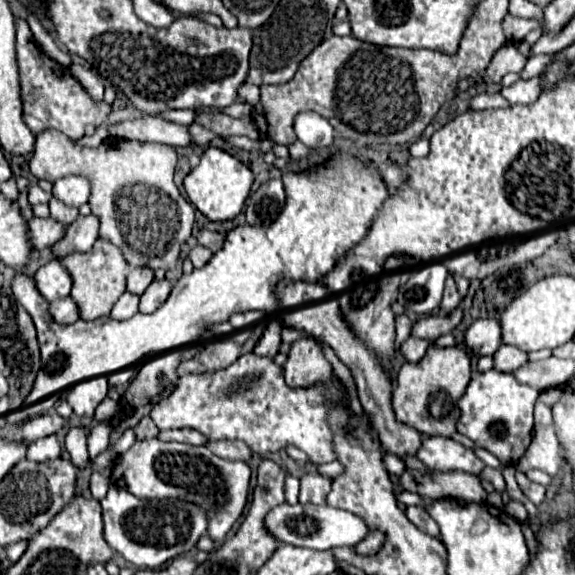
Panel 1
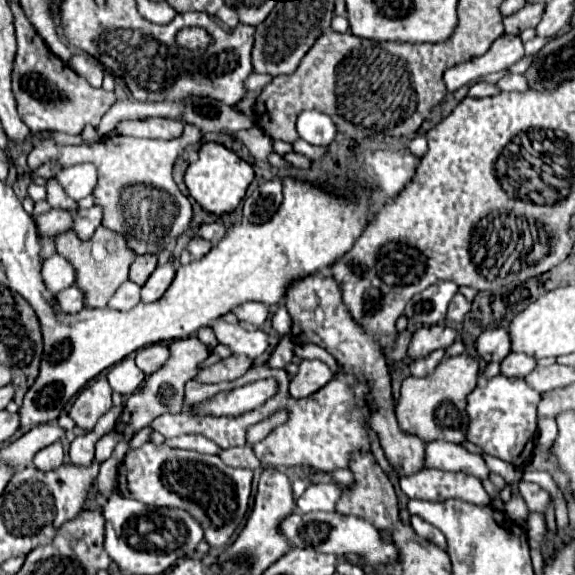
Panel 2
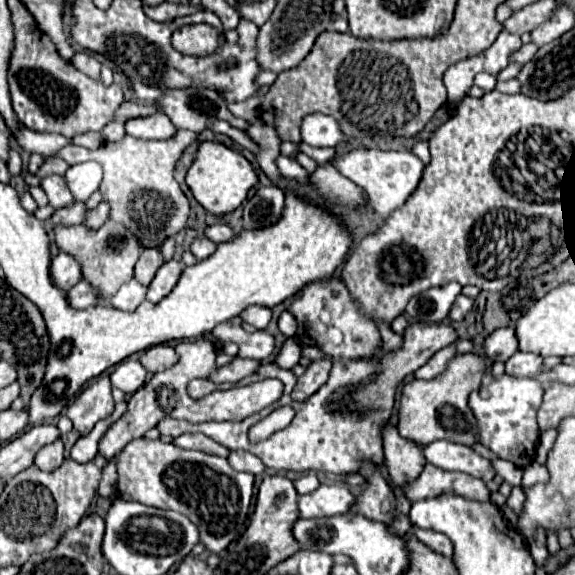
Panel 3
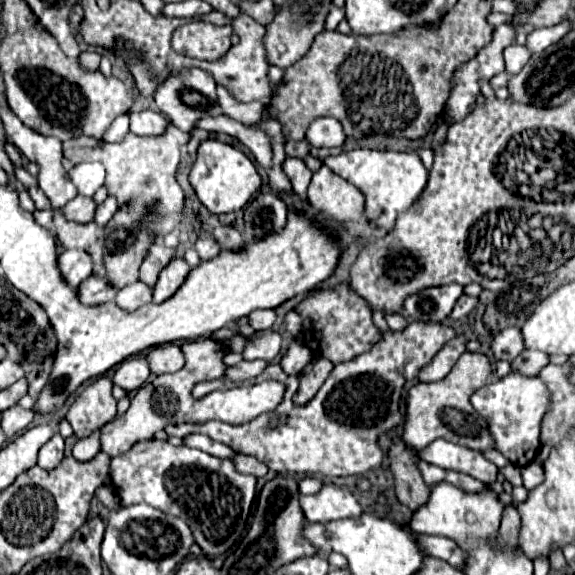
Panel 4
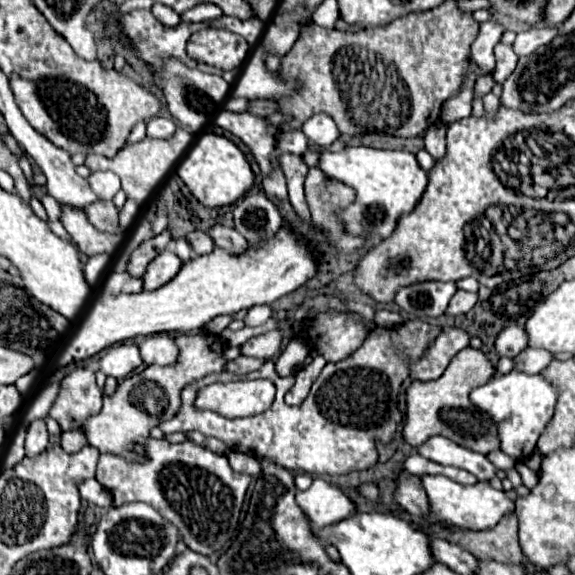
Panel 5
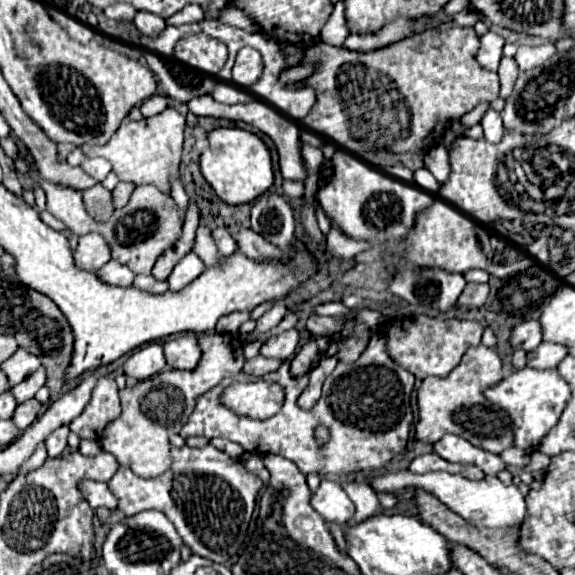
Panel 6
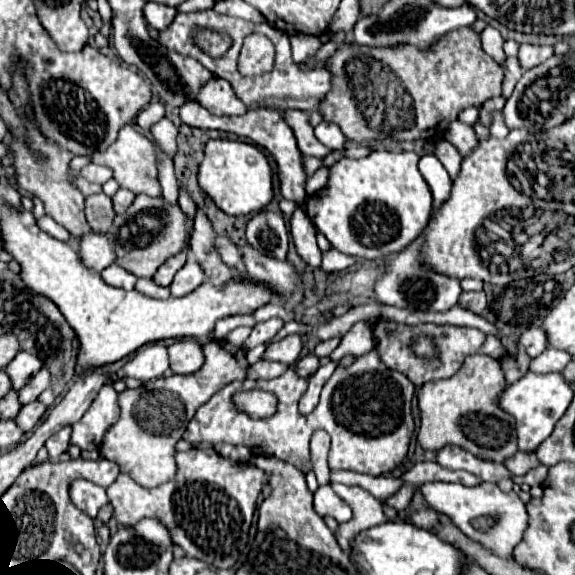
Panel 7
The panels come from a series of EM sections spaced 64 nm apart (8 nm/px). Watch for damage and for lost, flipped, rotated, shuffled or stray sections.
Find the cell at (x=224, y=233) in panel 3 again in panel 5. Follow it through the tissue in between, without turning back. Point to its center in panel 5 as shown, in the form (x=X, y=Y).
(x=235, y=243)

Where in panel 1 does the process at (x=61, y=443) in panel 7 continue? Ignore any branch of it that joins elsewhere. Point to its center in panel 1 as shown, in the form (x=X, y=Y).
(x=42, y=451)

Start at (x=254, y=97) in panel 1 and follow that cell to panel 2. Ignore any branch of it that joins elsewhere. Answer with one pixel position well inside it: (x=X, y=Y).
(x=256, y=82)

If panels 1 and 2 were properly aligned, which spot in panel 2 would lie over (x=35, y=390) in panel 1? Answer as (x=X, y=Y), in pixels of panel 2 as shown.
(x=32, y=381)

